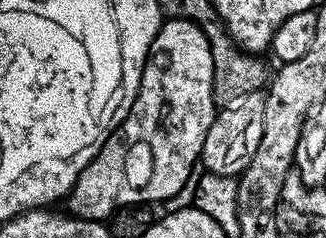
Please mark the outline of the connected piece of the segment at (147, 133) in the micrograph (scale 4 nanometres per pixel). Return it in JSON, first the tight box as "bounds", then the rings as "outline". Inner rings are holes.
{"bounds":[67,18,213,222],"outline":[[[182,18],[162,21],[151,44],[146,67],[143,68],[142,84],[135,96],[135,104],[129,115],[121,121],[103,144],[100,152],[83,168],[77,183],[67,199],[68,213],[88,222],[108,219],[120,206],[131,204],[158,204],[173,198],[189,182],[193,165],[198,165],[203,140],[213,123],[213,61],[211,44],[207,36],[193,22]]]}

